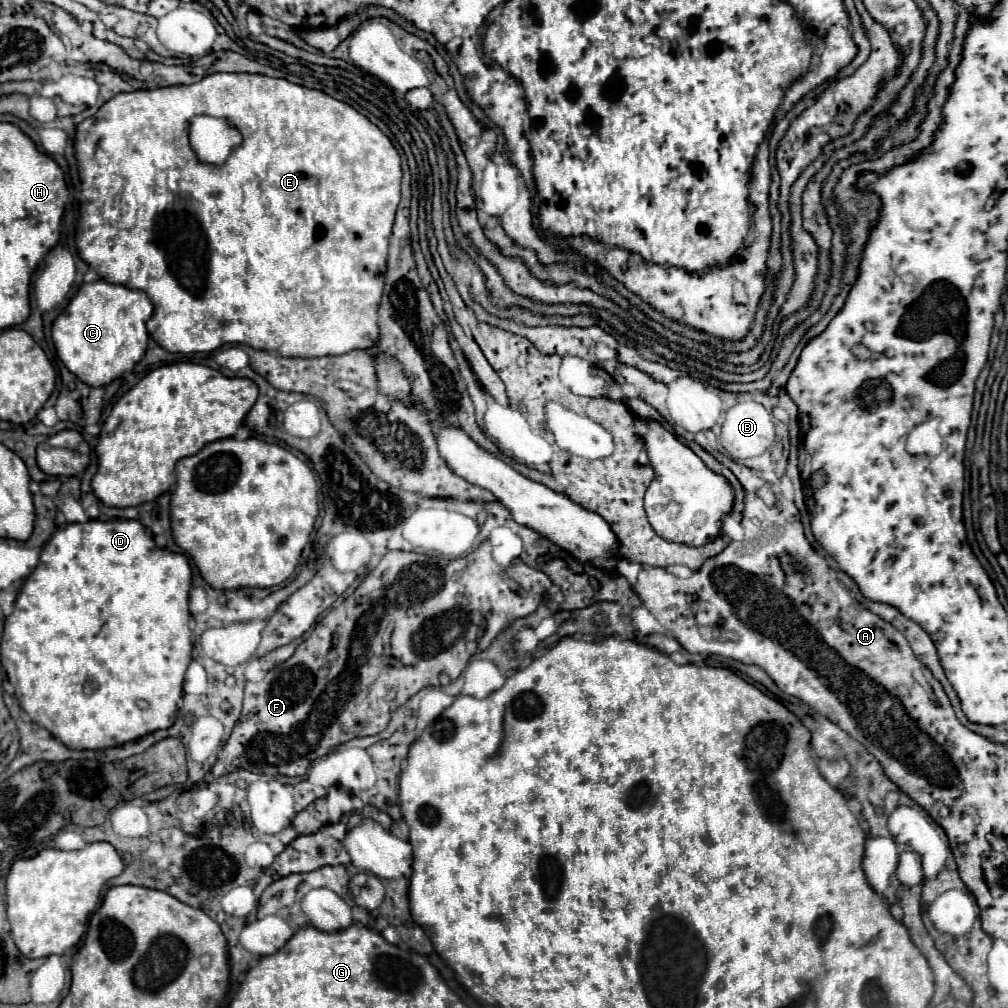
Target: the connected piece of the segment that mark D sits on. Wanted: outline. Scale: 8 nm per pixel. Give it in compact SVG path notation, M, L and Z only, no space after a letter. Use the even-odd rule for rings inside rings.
M90 519L88 523L70 523L60 527L50 541L42 547L40 559L32 575L24 581L14 611L6 617L4 637L2 637L2 665L8 673L10 683L16 689L20 707L30 715L30 719L48 729L56 739L60 739L68 749L108 749L132 739L140 739L152 731L168 729L174 723L178 709L178 699L182 697L182 679L184 671L192 661L192 631L190 631L190 611L188 611L188 593L192 587L190 563L184 555L172 553L156 547L150 531L140 521L134 519L110 519L98 521Z

